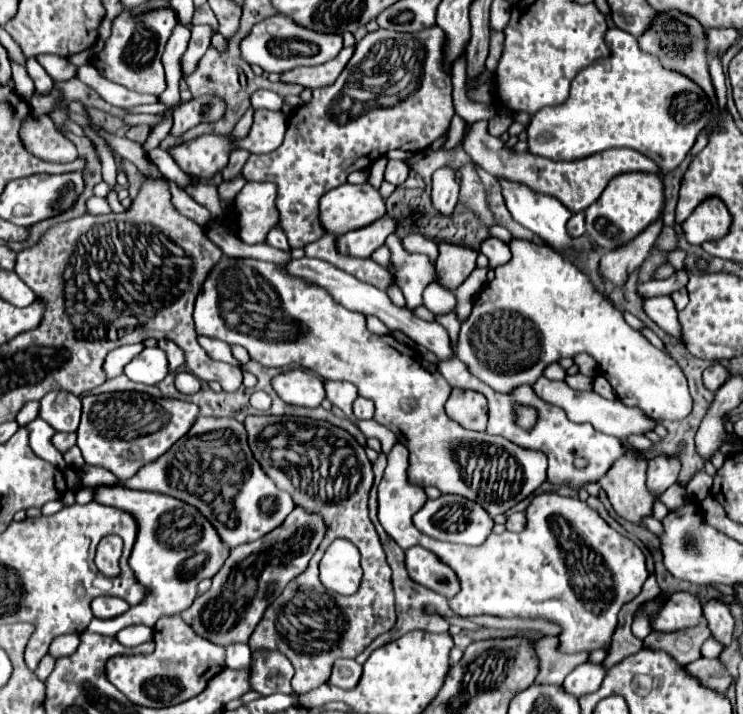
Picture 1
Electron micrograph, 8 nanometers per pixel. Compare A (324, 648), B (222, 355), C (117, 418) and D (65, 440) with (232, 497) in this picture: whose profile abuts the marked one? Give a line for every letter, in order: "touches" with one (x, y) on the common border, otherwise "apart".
A: touches (263, 468)
B: apart
C: touches (163, 454)
D: apart

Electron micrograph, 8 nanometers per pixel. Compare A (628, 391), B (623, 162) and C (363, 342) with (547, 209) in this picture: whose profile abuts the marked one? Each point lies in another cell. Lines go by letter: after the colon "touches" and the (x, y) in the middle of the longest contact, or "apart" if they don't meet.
A: touches (547, 244)
B: touches (537, 191)
C: apart

